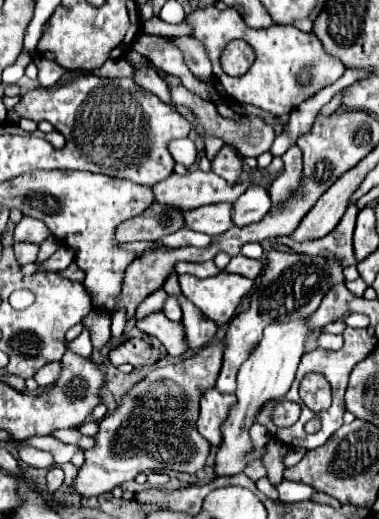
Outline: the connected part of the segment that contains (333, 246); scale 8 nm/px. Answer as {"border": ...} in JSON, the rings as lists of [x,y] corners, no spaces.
{"border":[[[351,204],[341,218],[341,222],[335,226],[333,232],[329,232],[323,238],[311,240],[311,242],[295,242],[291,236],[279,236],[275,238],[279,244],[289,246],[293,252],[303,252],[311,256],[325,256],[325,258],[337,258],[343,266],[357,264],[353,254],[353,230],[355,230],[355,214],[359,212],[357,204]]]}

